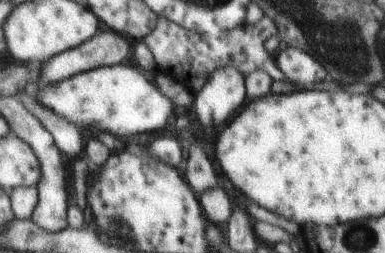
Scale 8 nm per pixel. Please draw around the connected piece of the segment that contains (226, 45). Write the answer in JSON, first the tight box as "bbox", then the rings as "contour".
{"bbox":[141,16,286,93],"contour":[[[160,16],[156,25],[154,31],[141,41],[150,49],[158,72],[171,76],[179,83],[184,83],[195,93],[200,93],[214,71],[226,69],[226,65],[240,70],[245,75],[261,70],[268,73],[272,81],[286,80],[274,65],[274,58],[270,58],[270,49],[266,49],[266,40],[272,35],[277,35],[276,26],[268,17],[260,17],[252,25],[244,23],[240,28],[234,28],[233,32],[225,32],[221,36],[207,36],[206,33],[182,29],[181,26]]]}

